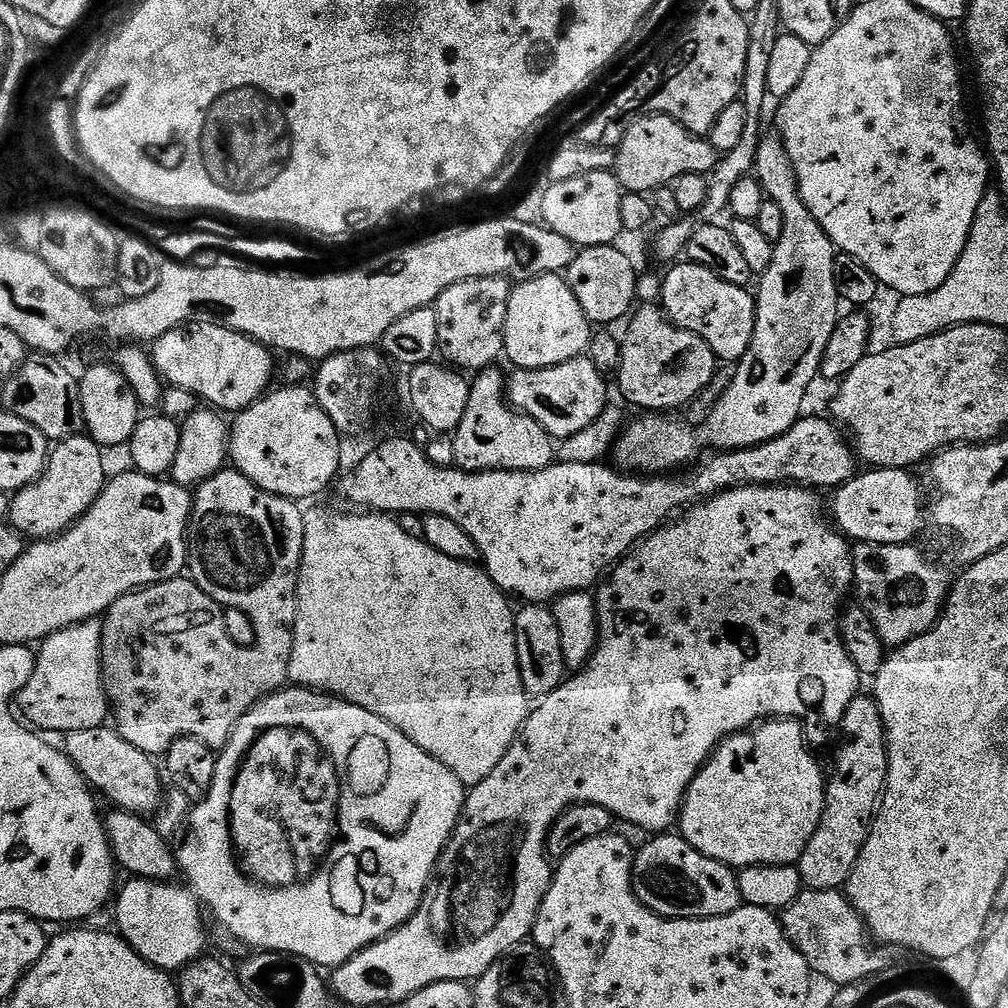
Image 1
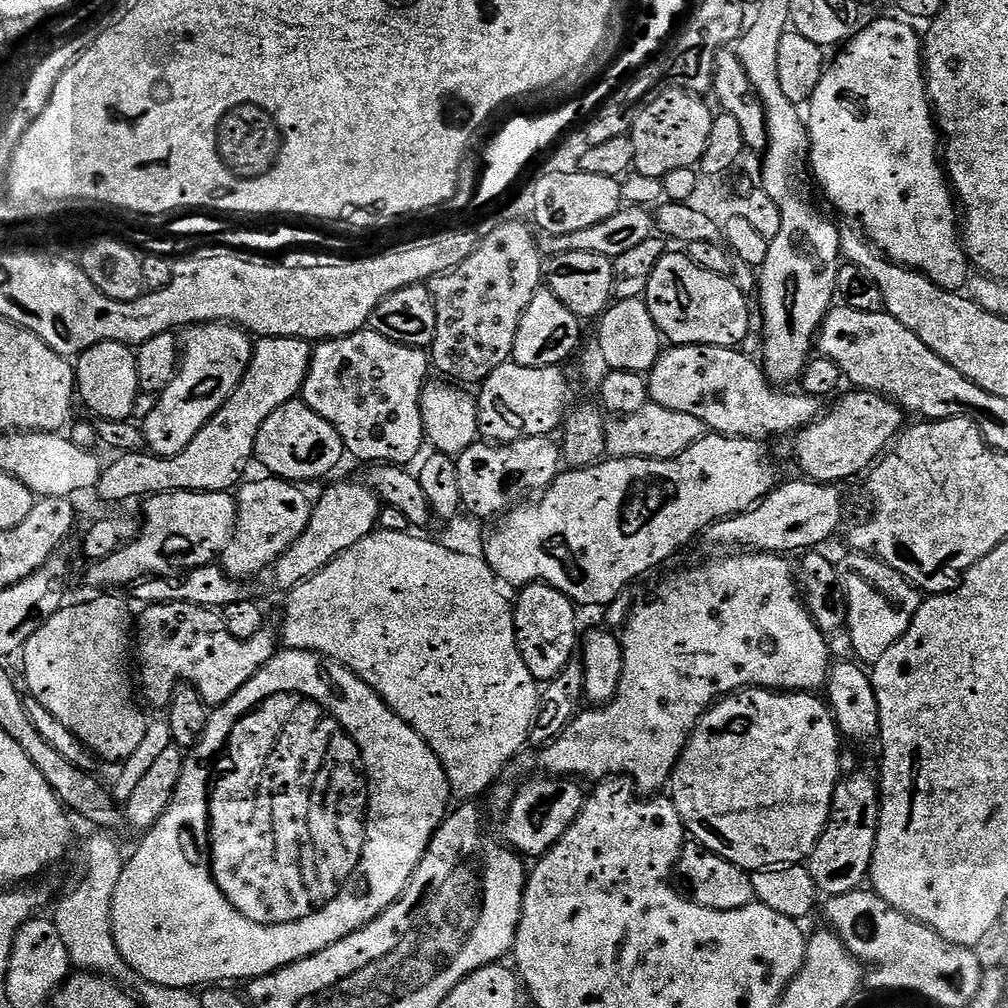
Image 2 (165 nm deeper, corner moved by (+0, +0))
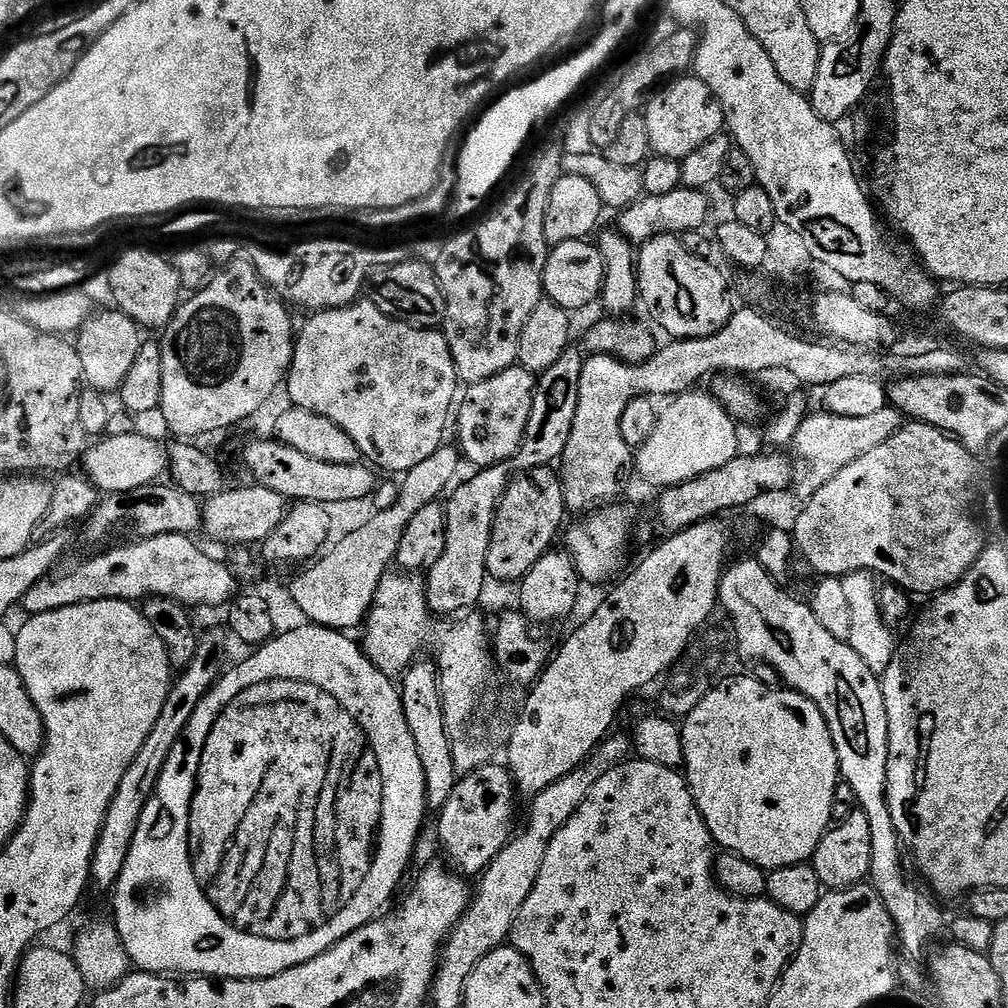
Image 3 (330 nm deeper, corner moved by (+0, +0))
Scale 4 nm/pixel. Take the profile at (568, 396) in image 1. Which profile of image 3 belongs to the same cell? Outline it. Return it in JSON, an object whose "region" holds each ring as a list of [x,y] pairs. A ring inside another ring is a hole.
{"region":[[[513,366],[496,376],[473,383],[465,396],[463,393],[454,416],[454,432],[456,428],[460,454],[467,463],[469,460],[476,464],[472,466],[482,469],[511,461],[524,437],[536,382],[537,377],[533,373]]]}

